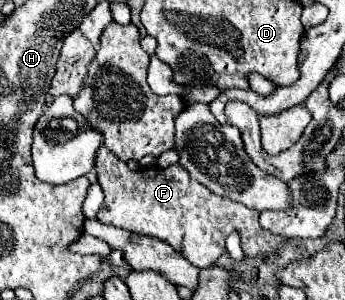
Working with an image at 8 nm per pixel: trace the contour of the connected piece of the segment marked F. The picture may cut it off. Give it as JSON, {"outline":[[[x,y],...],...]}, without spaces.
{"outline":[[[103,146],[97,152],[95,170],[105,192],[105,202],[97,212],[97,220],[137,232],[141,236],[159,238],[179,250],[197,268],[213,266],[213,262],[225,252],[225,238],[233,231],[241,236],[244,255],[253,258],[269,258],[275,254],[277,244],[285,240],[261,228],[257,210],[209,192],[209,188],[193,180],[185,168],[179,168],[179,164],[165,170],[157,166],[139,166],[137,170],[131,170],[113,152],[109,152],[109,148]]]}

